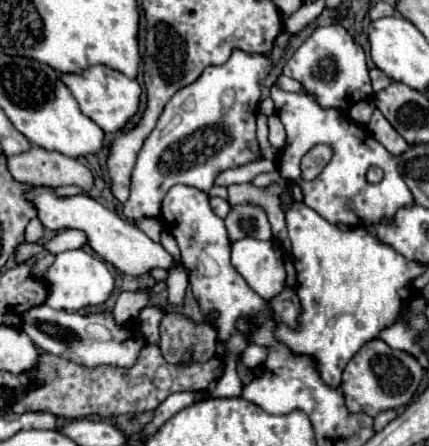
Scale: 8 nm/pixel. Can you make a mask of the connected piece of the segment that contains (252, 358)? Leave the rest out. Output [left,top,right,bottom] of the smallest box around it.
[242,345,264,369]

